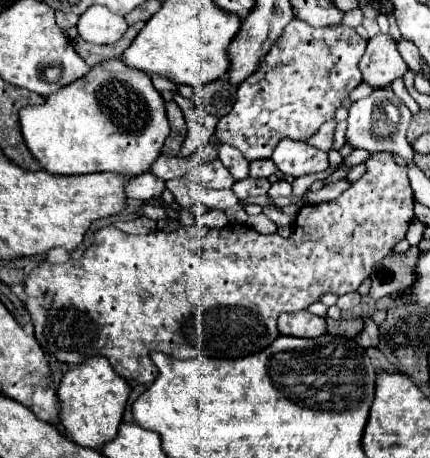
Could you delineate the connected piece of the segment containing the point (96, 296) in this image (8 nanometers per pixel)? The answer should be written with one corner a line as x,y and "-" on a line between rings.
375,153
371,155
371,159
367,161
367,173
355,181
345,193
341,193
337,199
327,201
327,203
319,203
319,205
305,205
301,207
299,215
297,215
297,225
295,231
289,239
281,239
277,233
273,235
261,235
255,229
241,225
241,223
229,223
223,229
211,229
205,227
201,223
189,225
189,227
179,227
171,233
167,231
151,231
147,235
127,235
119,229
115,229
113,225
103,227
95,233
95,241
91,243
91,247
83,253
81,259
69,259
65,263
47,263
43,261
41,265
37,265
25,279
25,301
29,301
29,311
35,323
35,337
39,341
39,345
43,347
43,351
53,353
59,361
67,363
67,365
79,365
81,361
93,357
93,355
105,355
111,363
111,367
123,377
123,379
131,379
137,383
151,383
157,375
157,367
153,365
153,361
149,359
151,351
163,351
167,355
173,355
177,359
191,359
197,355
207,355
207,357
221,357
221,359
235,359
235,357
245,357
251,353
257,353
261,349
265,349
267,345
271,345
277,337
277,317
283,311
301,311
307,309
311,303
319,301
319,297
323,293
335,293
335,295
345,295
351,291
357,291
357,287
363,283
363,279
367,279
371,275
371,269
377,261
381,261
383,257
387,257
393,247
405,239
405,233
409,229
409,223
413,219
413,191
407,179
407,169
399,167
393,163
389,153

